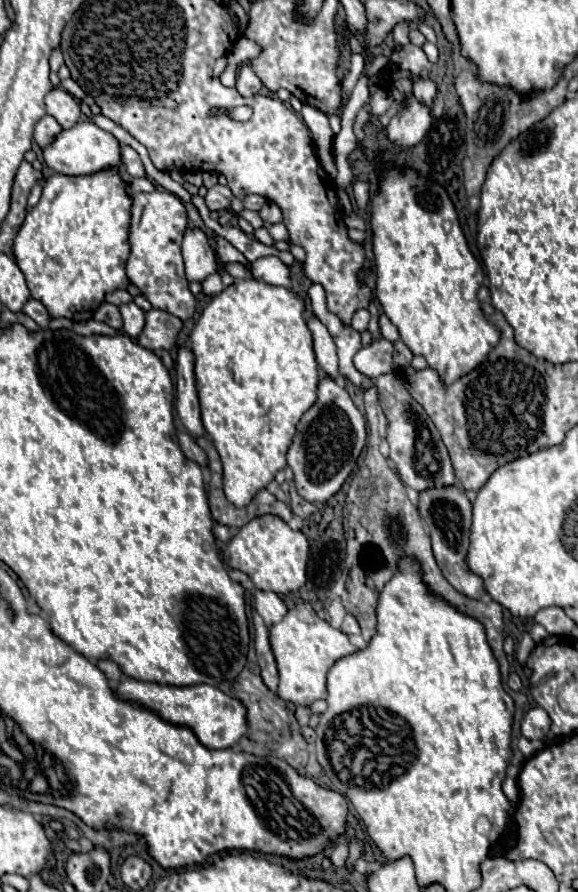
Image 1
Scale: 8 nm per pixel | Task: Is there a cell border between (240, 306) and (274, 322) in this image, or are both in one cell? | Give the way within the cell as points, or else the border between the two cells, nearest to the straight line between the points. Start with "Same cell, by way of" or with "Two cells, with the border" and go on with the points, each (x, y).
Same cell, by way of (253, 321)

